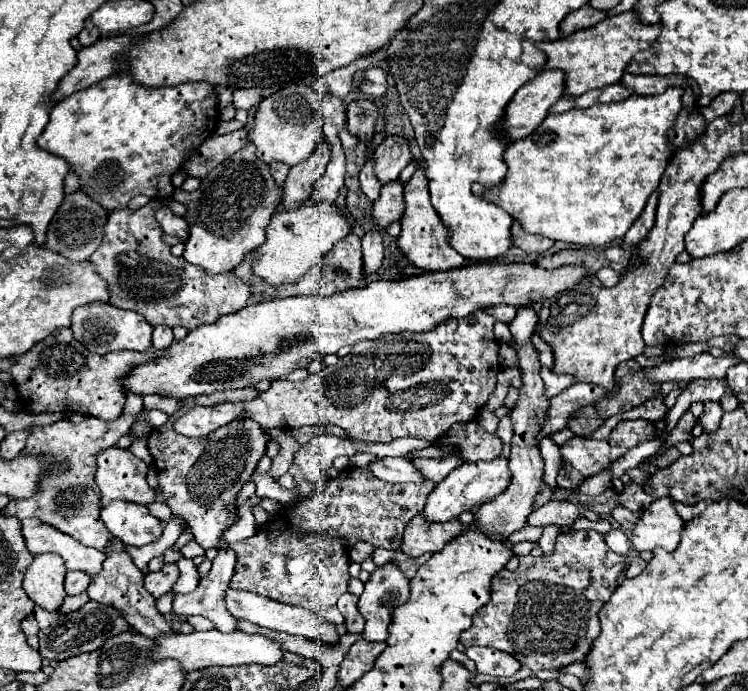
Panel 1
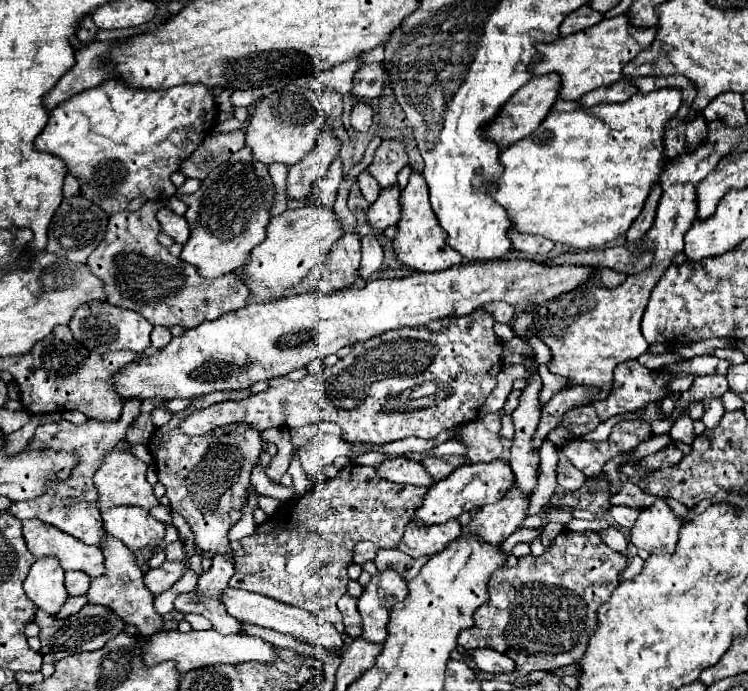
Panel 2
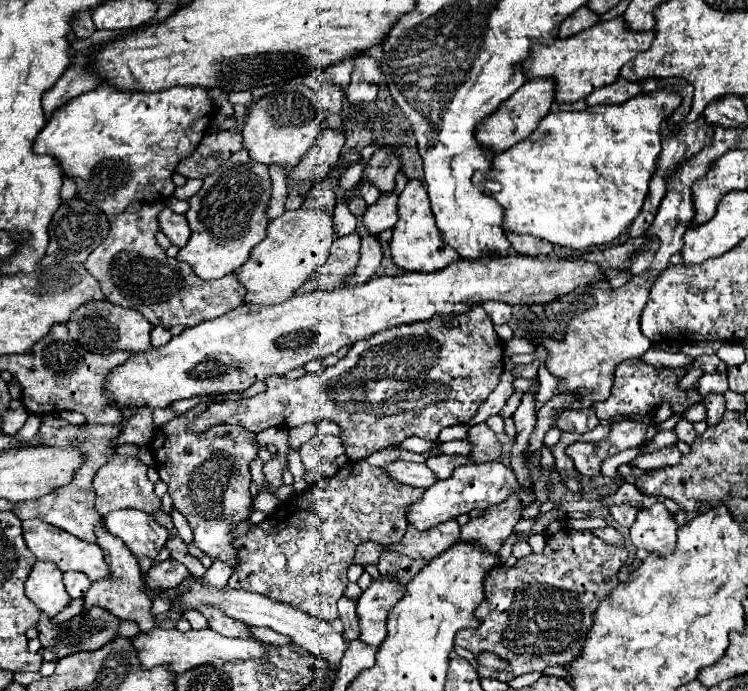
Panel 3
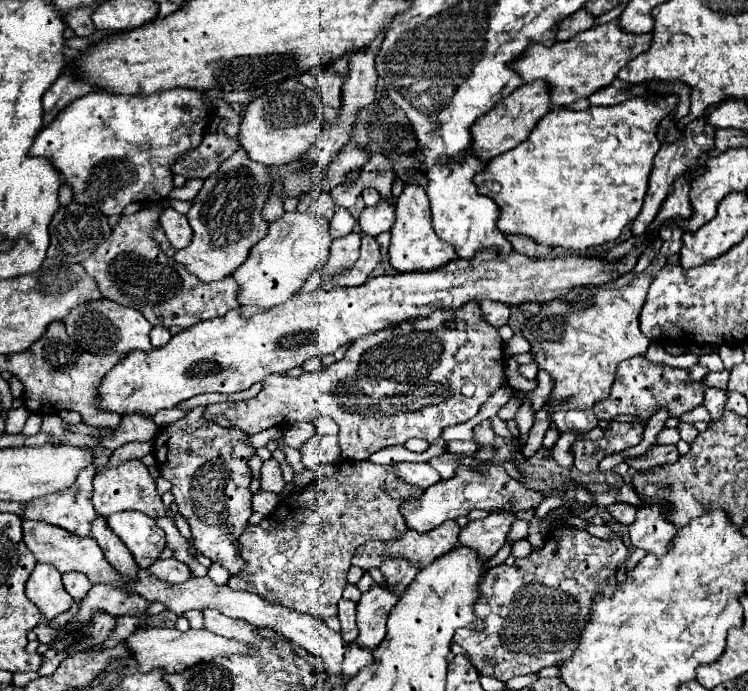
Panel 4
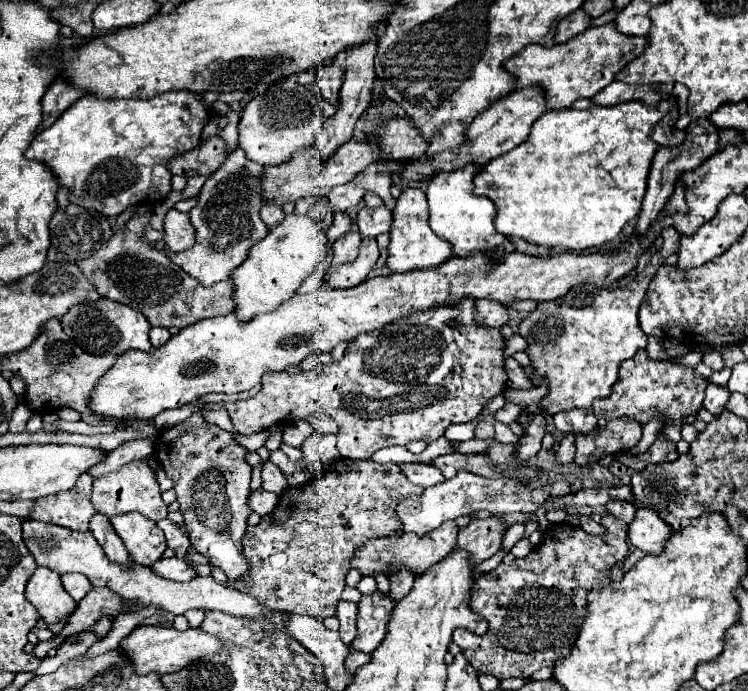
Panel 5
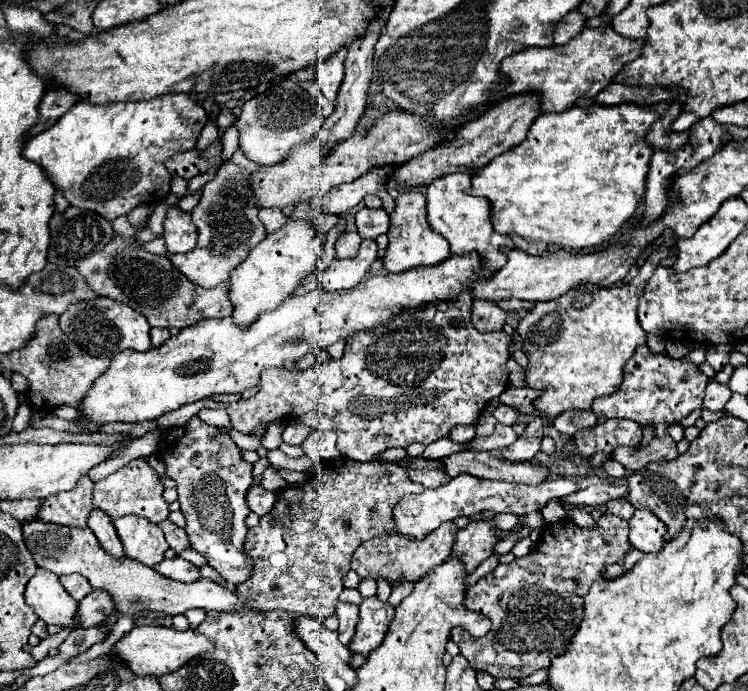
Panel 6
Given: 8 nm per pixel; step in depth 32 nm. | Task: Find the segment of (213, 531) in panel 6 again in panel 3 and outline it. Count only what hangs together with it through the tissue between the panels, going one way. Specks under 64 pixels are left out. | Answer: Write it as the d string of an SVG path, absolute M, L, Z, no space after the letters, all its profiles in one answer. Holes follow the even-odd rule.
M192 408L188 412L184 412L182 416L174 418L172 422L168 422L166 426L158 428L154 432L154 438L150 440L150 454L156 460L156 468L158 474L164 482L168 482L168 494L172 496L174 508L188 520L192 532L194 532L194 546L200 548L206 556L210 556L212 560L222 560L226 562L230 568L238 568L240 560L236 556L236 548L232 546L232 536L228 536L230 532L236 530L236 526L240 522L244 522L250 516L250 508L252 508L252 496L250 496L250 460L254 460L258 456L258 444L254 442L252 432L244 432L244 428L236 428L236 426L210 426L204 432L190 432L188 424L190 420L196 418L196 414L200 414L200 410Z

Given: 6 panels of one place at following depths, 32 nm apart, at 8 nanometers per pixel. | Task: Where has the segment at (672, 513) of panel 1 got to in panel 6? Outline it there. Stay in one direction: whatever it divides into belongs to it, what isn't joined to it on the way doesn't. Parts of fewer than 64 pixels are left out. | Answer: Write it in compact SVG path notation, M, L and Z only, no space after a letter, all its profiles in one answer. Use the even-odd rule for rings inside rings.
M636 510L630 518L630 544L644 554L658 554L664 546L664 522L648 510Z

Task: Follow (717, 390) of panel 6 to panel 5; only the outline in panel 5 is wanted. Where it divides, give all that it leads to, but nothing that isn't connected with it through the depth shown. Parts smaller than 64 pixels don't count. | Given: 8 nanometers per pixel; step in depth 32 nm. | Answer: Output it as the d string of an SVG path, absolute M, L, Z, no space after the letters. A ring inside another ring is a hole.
M708 384L706 388L706 398L704 398L704 408L716 416L722 414L726 402L730 398L730 390L724 386L716 386L716 384Z

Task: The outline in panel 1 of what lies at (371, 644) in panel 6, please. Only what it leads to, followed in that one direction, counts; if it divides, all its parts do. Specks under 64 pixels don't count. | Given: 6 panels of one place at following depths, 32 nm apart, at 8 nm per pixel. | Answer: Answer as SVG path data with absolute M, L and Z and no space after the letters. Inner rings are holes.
M386 564L370 576L358 600L358 610L366 620L362 632L364 640L384 642L388 638L392 608L408 600L408 582L410 580L394 564Z

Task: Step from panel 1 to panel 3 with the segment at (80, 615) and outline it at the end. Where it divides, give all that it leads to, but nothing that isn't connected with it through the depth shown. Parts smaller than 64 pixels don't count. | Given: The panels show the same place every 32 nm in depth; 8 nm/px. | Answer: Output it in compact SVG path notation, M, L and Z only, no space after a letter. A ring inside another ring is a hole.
M92 608L86 616L76 616L66 624L54 626L48 616L40 616L36 630L38 640L56 658L78 650L98 650L116 636L120 620L102 608Z

